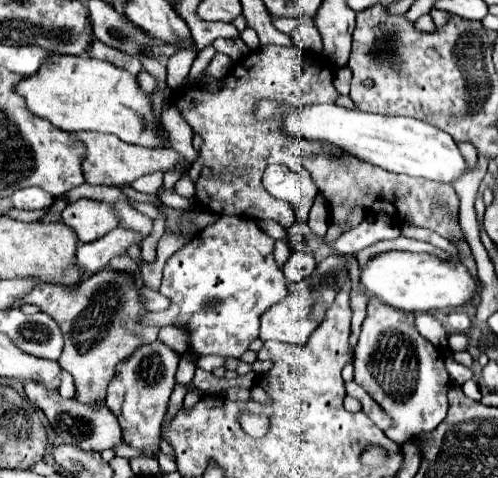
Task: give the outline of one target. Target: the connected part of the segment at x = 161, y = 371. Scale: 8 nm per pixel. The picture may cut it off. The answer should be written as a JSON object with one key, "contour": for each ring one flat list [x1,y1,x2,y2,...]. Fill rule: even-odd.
{"contour":[[162,341,138,347,132,357,116,367,116,375,108,385,106,407,120,421,122,441,146,455,156,455,160,451,162,423,168,411,172,389,176,385,174,377,178,369,178,359,178,353,174,353]]}

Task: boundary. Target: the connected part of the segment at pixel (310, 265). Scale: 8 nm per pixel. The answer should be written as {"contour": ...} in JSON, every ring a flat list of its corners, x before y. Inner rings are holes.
{"contour":[[292,251,290,259,284,263,282,271,284,271,284,277,288,283,296,283,304,277,310,277,312,271,316,267,316,261,312,257,312,253,306,253,306,251]]}

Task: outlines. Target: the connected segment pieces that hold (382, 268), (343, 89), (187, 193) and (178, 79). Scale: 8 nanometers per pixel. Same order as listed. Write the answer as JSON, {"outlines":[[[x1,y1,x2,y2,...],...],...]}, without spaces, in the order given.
{"outlines":[[[388,251,376,255,362,269,362,285,368,295,380,297,384,303,408,313,462,307,472,301,478,303,482,293,482,283,474,275,470,275,466,265,462,265,460,261,444,261,430,253,408,251]],[[340,67,336,77,334,77,334,87,338,89,340,95,348,95,350,91,350,79,352,79,352,73,348,67]],[[188,175,180,177,180,181,176,183,176,193,178,193,178,195,182,195,182,197,186,197,186,199,190,199,190,201,194,201,194,197,196,197,194,181,192,181]],[[184,49,184,51,176,53,174,57,170,57,170,61,168,61,168,79,166,79,168,87,178,89,182,85,182,81,190,73,190,67,192,67,194,59,196,59,196,51,190,51,190,49]]]}

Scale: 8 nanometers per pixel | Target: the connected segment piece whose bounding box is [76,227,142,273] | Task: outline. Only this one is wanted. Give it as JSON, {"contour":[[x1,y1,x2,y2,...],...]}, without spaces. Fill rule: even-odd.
{"contour":[[116,227,104,237,92,243,82,243,78,247,78,253,76,253,78,267,86,273,98,273,102,267,110,263,110,259,118,255,128,255,128,249,140,241,142,241,142,235,136,233,134,229]]}

